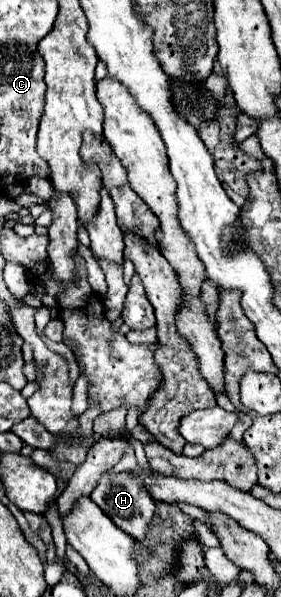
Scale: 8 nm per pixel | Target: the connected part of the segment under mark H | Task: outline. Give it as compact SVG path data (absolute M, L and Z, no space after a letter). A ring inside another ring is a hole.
M126 471L124 473L106 473L98 481L98 485L90 497L122 531L126 531L134 539L144 539L156 505L154 505L154 499L150 497L150 493L146 491L146 487L142 487L142 483L138 483L138 479L134 479L134 475L130 475Z

